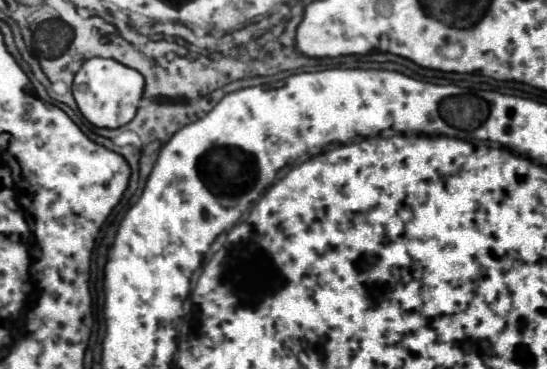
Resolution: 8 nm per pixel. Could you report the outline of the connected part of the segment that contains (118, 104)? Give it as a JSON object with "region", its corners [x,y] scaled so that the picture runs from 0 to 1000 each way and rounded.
{"region":[[[163,157],[137,201],[133,260],[148,309],[174,347],[221,347],[243,325],[250,304],[250,282],[261,255],[261,233],[265,233],[261,206],[250,190],[232,184],[210,163]]]}

